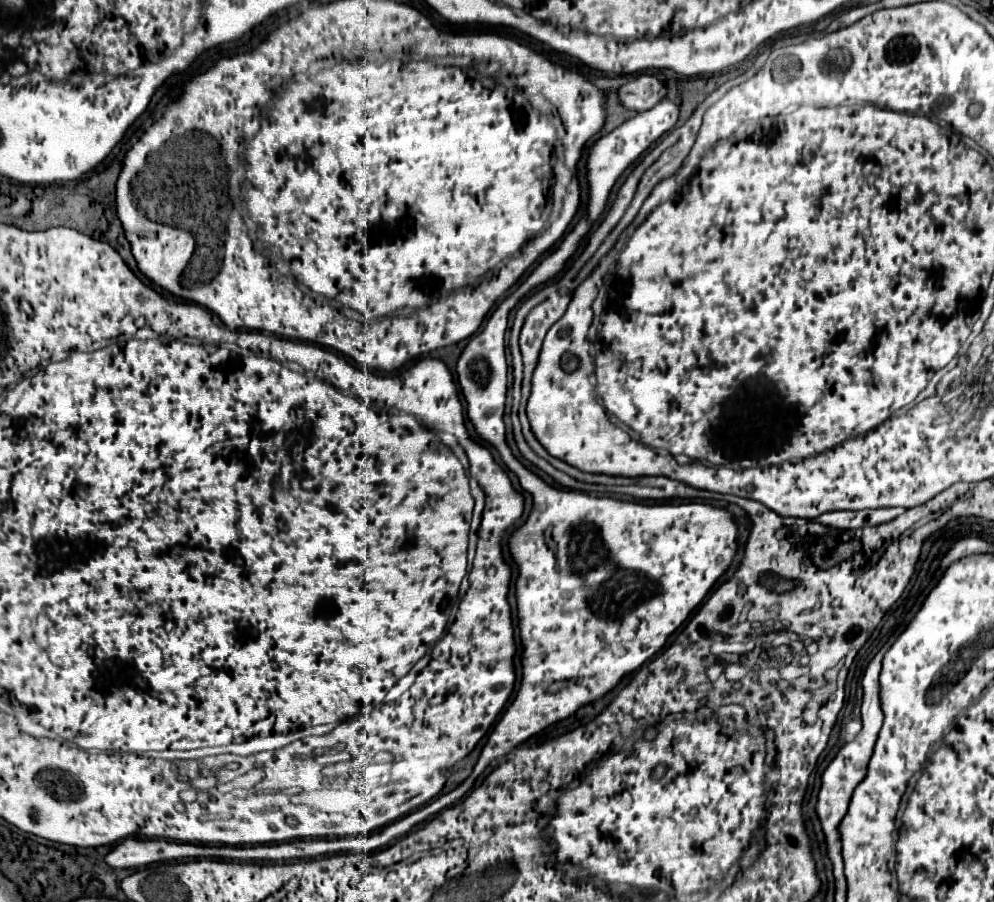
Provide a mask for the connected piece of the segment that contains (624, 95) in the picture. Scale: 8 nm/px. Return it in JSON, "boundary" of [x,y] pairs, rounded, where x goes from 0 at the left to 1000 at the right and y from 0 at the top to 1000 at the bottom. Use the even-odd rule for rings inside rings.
{"boundary":[[[644,84],[622,100],[622,111],[632,122],[652,122],[670,106],[670,98],[658,84]]]}

